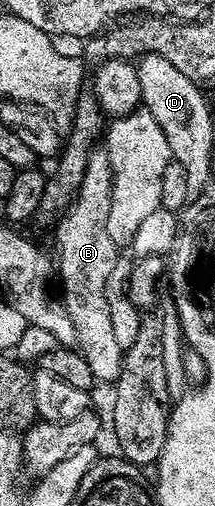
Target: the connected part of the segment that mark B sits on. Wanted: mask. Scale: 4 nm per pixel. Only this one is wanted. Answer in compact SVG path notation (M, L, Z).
M96 148L88 155L88 163L86 164L86 176L82 176L82 184L76 190L76 196L72 199L71 206L68 207L66 213L59 219L60 227L56 230L56 242L60 245L60 258L58 257L58 286L62 291L62 298L64 294L64 302L62 302L62 308L70 316L70 324L72 325L72 332L74 335L75 349L80 351L81 356L86 360L86 364L90 364L90 372L93 379L97 383L108 382L108 384L115 383L117 376L120 375L120 369L122 368L122 360L124 359L125 347L120 346L122 341L121 335L118 333L116 325L112 323L112 308L110 305L110 293L108 294L108 277L116 270L116 250L118 250L118 244L110 236L110 228L108 227L108 221L110 220L110 202L112 200L112 164L108 159L108 151L104 148Z

